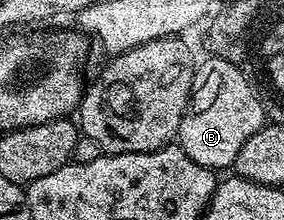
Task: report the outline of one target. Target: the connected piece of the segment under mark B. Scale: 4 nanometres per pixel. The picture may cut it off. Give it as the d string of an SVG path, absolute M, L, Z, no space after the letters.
M208 57L196 68L192 96L180 122L178 145L198 165L213 169L231 168L238 149L264 126L264 103L256 96L252 83L237 64L224 58Z

